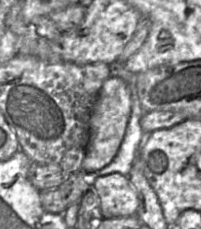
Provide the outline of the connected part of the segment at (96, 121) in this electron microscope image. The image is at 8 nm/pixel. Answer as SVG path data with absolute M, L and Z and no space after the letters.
M109 76L102 84L92 108L89 137L82 170L94 173L110 164L123 141L131 114L131 95L126 82L117 76Z

